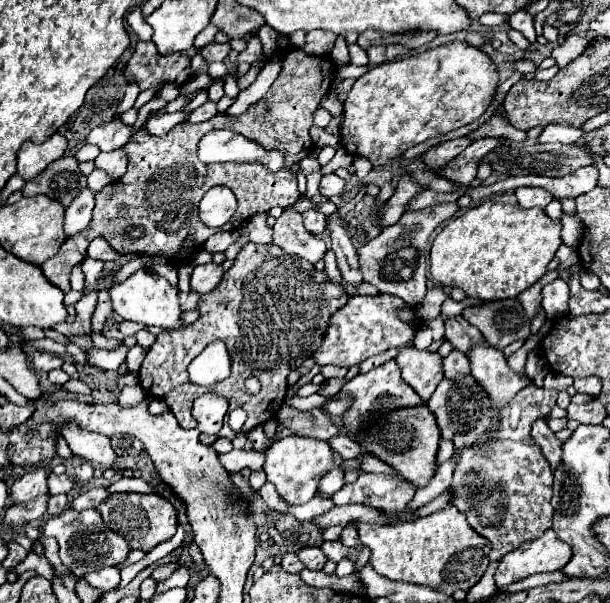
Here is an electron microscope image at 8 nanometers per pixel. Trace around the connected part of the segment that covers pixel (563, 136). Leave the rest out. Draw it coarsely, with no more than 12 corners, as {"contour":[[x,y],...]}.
{"contour":[[550,124],[538,142],[572,144],[582,136],[582,130],[570,124]]}

